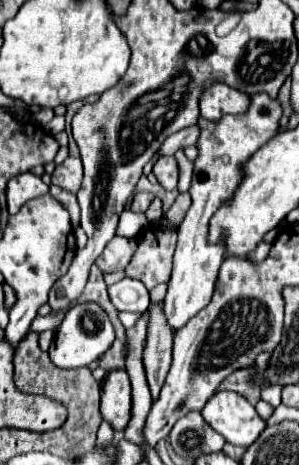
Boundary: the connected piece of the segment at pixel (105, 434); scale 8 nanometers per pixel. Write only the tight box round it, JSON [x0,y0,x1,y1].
[96,421,114,449]

